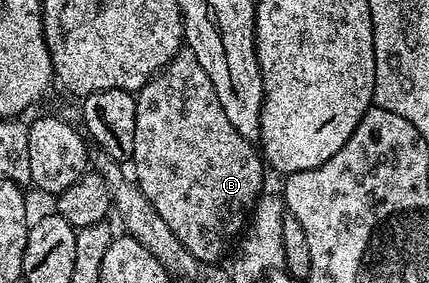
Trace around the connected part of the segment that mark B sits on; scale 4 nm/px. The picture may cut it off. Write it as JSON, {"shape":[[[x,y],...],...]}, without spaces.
{"shape":[[[188,48],[181,49],[164,68],[157,71],[151,81],[143,84],[143,88],[136,91],[135,97],[137,99],[137,107],[135,108],[135,148],[131,159],[134,174],[132,174],[132,177],[135,179],[135,183],[143,192],[143,196],[147,196],[147,200],[155,208],[155,212],[159,212],[159,216],[163,216],[167,228],[171,228],[171,232],[175,232],[175,236],[179,236],[179,240],[185,245],[187,252],[191,252],[191,256],[195,256],[206,264],[220,263],[222,261],[220,258],[224,256],[229,241],[231,241],[231,246],[234,239],[242,233],[257,199],[263,193],[261,185],[265,182],[267,166],[259,153],[258,147],[250,139],[239,136],[239,132],[235,130],[231,120],[227,120],[227,112],[223,112],[223,104],[219,104],[219,96],[211,84],[211,79],[207,76],[207,72],[203,72],[203,64],[199,64],[199,60],[195,60],[195,52],[191,52]]]}

